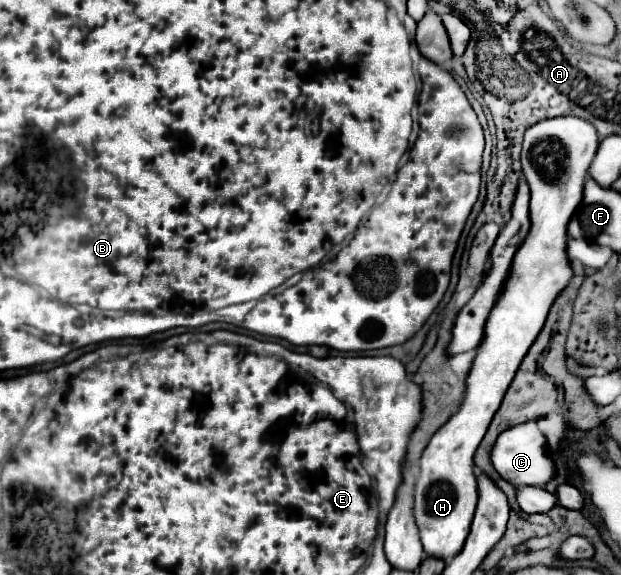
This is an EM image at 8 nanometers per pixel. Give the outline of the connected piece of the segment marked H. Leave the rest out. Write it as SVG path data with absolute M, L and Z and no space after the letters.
M558 117L558 119L546 119L536 123L524 133L524 147L522 147L522 171L526 175L526 181L530 185L530 235L522 243L522 247L514 255L510 279L506 281L506 287L502 295L498 297L484 329L484 341L482 347L478 349L470 375L468 375L468 389L462 407L450 417L450 421L436 431L436 435L430 439L428 447L424 449L420 457L420 477L414 487L414 517L418 525L418 535L420 543L424 549L426 557L436 557L436 559L452 559L458 555L458 551L464 547L464 541L470 533L470 523L472 515L476 509L478 501L478 489L476 489L476 477L474 477L474 451L480 445L482 437L486 435L486 427L490 425L490 419L494 417L496 409L502 403L502 397L514 379L514 373L534 343L536 335L540 333L548 309L554 303L556 295L566 287L572 269L566 257L566 225L576 209L576 205L582 199L582 183L588 171L590 161L594 159L598 149L598 135L594 125L590 125L584 119L576 117Z

